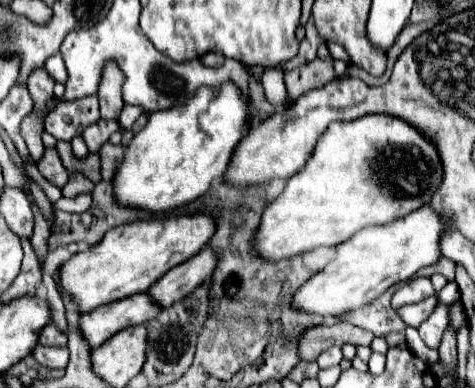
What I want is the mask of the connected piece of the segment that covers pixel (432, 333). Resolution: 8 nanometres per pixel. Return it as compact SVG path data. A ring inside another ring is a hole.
M437 304L435 312L419 326L419 334L423 338L423 342L429 346L429 348L439 348L441 344L441 336L443 336L443 330L447 326L447 306L445 304Z

